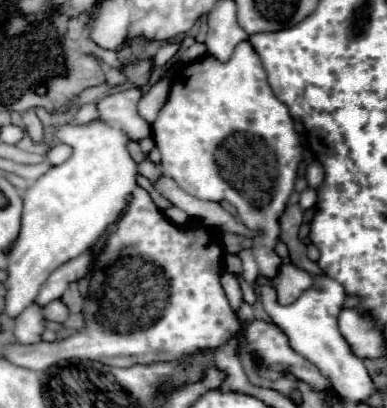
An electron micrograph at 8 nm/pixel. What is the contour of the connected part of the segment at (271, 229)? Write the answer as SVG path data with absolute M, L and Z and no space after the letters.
M241 41L225 63L213 55L203 55L199 61L181 67L171 81L165 105L151 123L151 133L157 149L161 151L163 173L169 175L183 191L197 199L217 203L229 201L237 207L239 221L255 233L251 251L259 265L259 275L273 281L283 265L283 259L275 253L281 233L279 219L293 191L293 181L301 163L301 147L289 109L273 95L267 73L251 43Z

